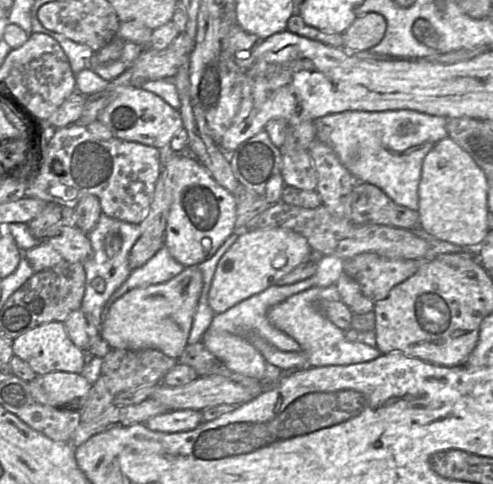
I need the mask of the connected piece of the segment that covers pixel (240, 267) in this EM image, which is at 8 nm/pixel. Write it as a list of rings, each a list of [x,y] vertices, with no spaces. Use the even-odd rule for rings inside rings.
[[[256,229],[240,234],[217,264],[208,293],[209,306],[220,314],[266,290],[296,268],[311,250],[307,239],[290,229]]]

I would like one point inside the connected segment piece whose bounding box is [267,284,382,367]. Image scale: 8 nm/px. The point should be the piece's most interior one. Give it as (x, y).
(324, 344)

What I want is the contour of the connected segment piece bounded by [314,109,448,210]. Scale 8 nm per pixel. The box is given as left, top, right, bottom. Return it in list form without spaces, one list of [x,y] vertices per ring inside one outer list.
[[[410,109],[349,110],[314,121],[316,139],[330,146],[352,176],[380,188],[395,203],[418,210],[422,164],[433,146],[448,137],[446,118]]]

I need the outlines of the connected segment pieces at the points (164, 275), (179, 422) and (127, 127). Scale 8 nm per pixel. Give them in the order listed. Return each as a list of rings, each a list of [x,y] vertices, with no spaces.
[[[163,245],[143,266],[132,270],[125,282],[112,294],[101,313],[101,325],[112,304],[125,293],[134,288],[165,283],[180,274],[185,268]]]
[[[183,409],[158,414],[149,418],[143,424],[152,431],[175,433],[193,430],[202,421],[200,411]]]
[[[135,86],[121,89],[116,98],[101,111],[97,120],[108,127],[114,137],[157,149],[169,147],[174,134],[183,127],[179,110],[171,107],[158,95]]]

